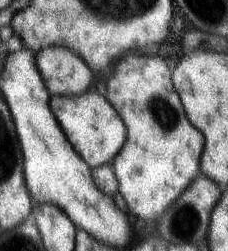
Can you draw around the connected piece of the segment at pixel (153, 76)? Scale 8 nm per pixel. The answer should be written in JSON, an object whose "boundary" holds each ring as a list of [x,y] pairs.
{"boundary":[[[143,53],[126,54],[117,63],[116,69],[106,81],[107,92],[105,98],[125,120],[125,126],[130,127],[130,143],[125,143],[117,159],[110,163],[117,172],[118,183],[129,211],[144,221],[157,221],[162,218],[170,205],[180,198],[180,195],[192,185],[200,171],[201,155],[204,153],[204,135],[190,121],[185,107],[180,101],[178,92],[172,85],[173,75],[170,67],[158,56],[146,56]]]}

